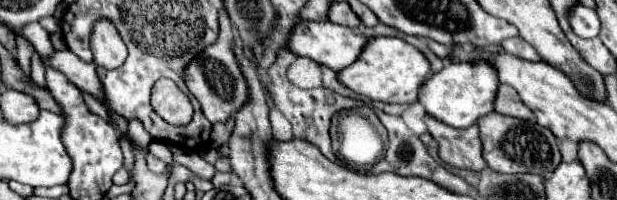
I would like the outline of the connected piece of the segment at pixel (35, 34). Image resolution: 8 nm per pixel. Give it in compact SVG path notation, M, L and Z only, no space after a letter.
M30 23L30 27L24 27L20 29L18 33L22 33L34 47L36 51L42 55L42 57L48 57L50 53L54 53L54 47L50 43L50 35L38 25L38 23Z

